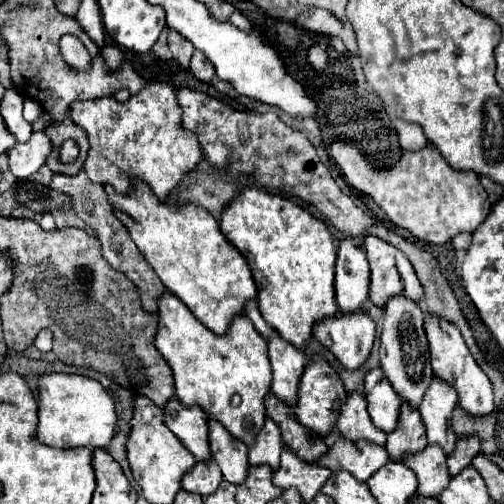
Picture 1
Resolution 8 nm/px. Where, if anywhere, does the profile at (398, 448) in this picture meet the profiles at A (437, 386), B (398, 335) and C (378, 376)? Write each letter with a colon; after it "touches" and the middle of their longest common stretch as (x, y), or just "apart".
A: touches (422, 424)
B: touches (410, 404)
C: touches (397, 419)

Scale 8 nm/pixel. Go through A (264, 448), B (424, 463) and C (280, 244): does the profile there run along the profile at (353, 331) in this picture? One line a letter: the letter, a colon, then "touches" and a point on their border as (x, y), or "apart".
A: apart
B: apart
C: touches (321, 318)

